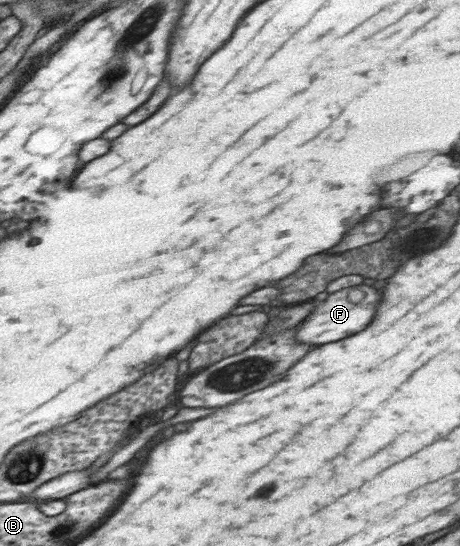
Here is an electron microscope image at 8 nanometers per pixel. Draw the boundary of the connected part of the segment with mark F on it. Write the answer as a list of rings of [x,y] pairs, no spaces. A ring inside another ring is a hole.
[[[364,284],[330,293],[324,300],[318,302],[316,307],[312,308],[310,315],[306,315],[306,318],[299,322],[300,326],[294,330],[296,338],[300,338],[300,342],[310,344],[310,346],[346,338],[346,336],[362,330],[372,320],[376,302],[378,302],[378,290]]]

